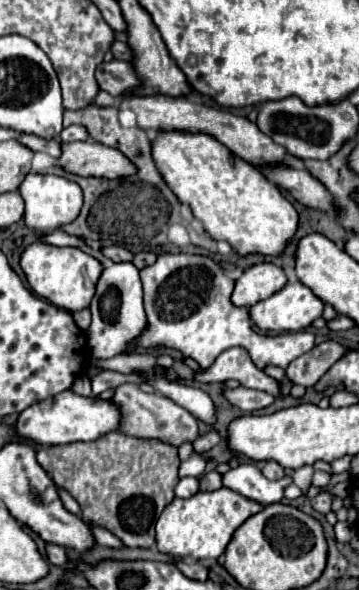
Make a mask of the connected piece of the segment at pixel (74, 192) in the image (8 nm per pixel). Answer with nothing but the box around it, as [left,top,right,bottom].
[18,173,82,233]

